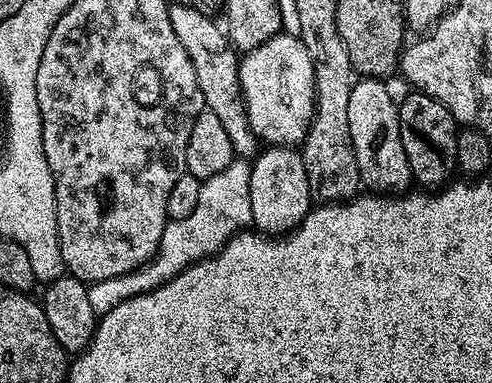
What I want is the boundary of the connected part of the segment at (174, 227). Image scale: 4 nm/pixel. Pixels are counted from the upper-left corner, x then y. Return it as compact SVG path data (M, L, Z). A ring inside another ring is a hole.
M234 160L218 175L202 181L199 188L199 201L191 211L191 216L183 216L183 220L166 221L163 236L157 245L157 252L144 266L123 276L111 276L111 280L88 283L87 300L91 300L93 311L99 316L106 314L111 312L111 308L119 308L119 304L123 304L125 300L143 296L167 284L187 267L195 265L202 258L209 258L212 254L220 252L230 238L242 233L253 221L249 168L248 161Z

